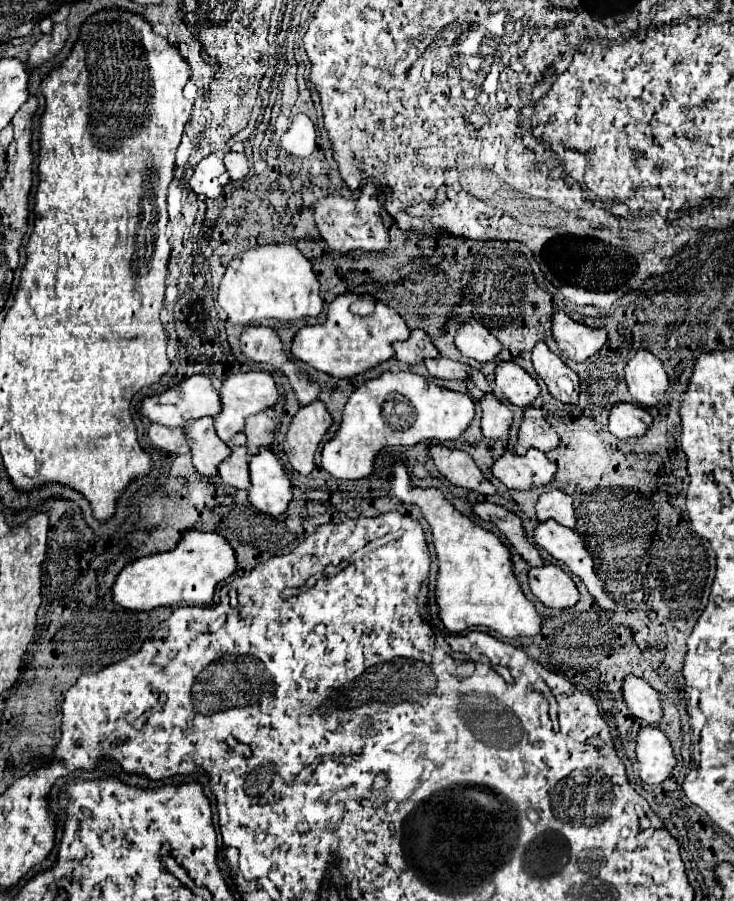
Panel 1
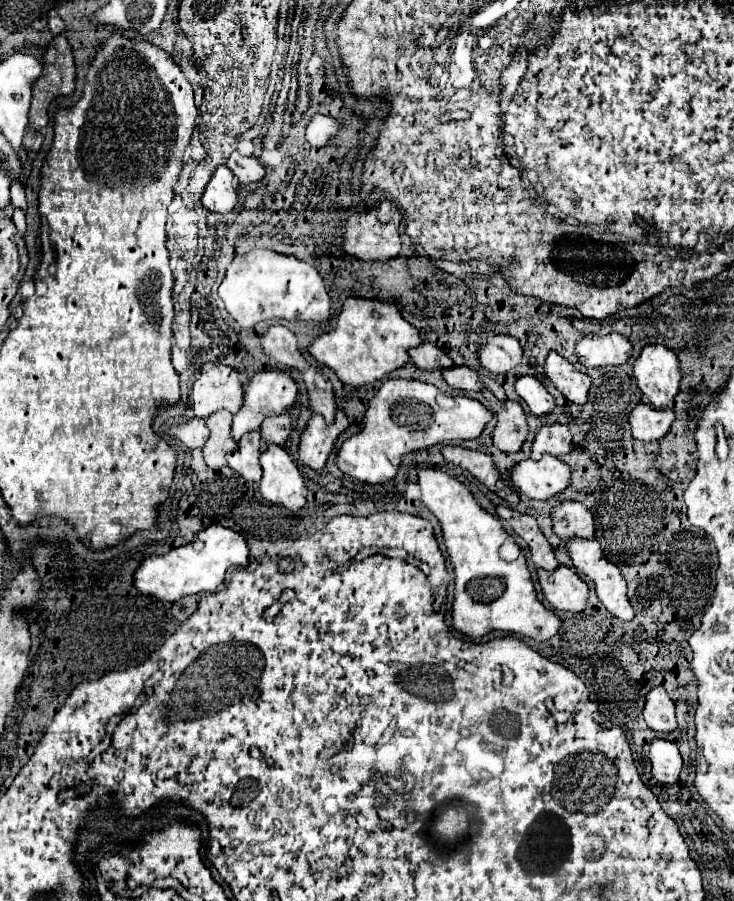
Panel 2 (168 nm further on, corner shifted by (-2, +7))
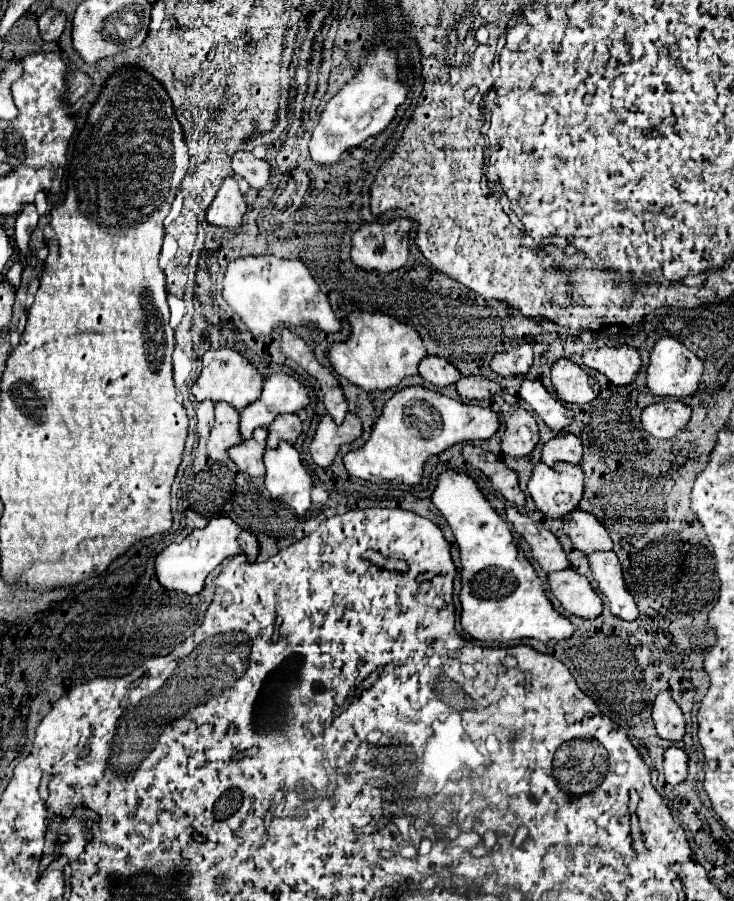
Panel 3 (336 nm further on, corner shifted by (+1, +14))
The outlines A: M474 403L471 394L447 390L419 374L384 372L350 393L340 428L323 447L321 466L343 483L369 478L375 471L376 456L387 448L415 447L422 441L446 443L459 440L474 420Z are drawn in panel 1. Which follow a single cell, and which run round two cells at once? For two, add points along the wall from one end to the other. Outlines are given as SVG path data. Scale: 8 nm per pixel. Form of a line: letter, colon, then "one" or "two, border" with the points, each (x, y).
A: one

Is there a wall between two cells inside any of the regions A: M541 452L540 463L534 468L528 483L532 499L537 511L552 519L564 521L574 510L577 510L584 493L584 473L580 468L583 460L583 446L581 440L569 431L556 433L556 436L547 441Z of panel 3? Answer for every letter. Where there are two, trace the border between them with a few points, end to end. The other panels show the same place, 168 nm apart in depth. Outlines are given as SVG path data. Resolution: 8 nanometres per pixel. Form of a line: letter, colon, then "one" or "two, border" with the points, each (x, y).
A: two, border (542, 461), (549, 467), (554, 468), (564, 462), (579, 465)

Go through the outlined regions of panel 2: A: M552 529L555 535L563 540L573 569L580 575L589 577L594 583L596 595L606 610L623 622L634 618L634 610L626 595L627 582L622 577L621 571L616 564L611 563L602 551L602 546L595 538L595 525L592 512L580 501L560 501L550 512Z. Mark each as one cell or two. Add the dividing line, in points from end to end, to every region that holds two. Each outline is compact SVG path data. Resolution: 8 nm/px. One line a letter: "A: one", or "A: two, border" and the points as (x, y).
A: two, border (594, 538), (572, 536), (563, 540)

